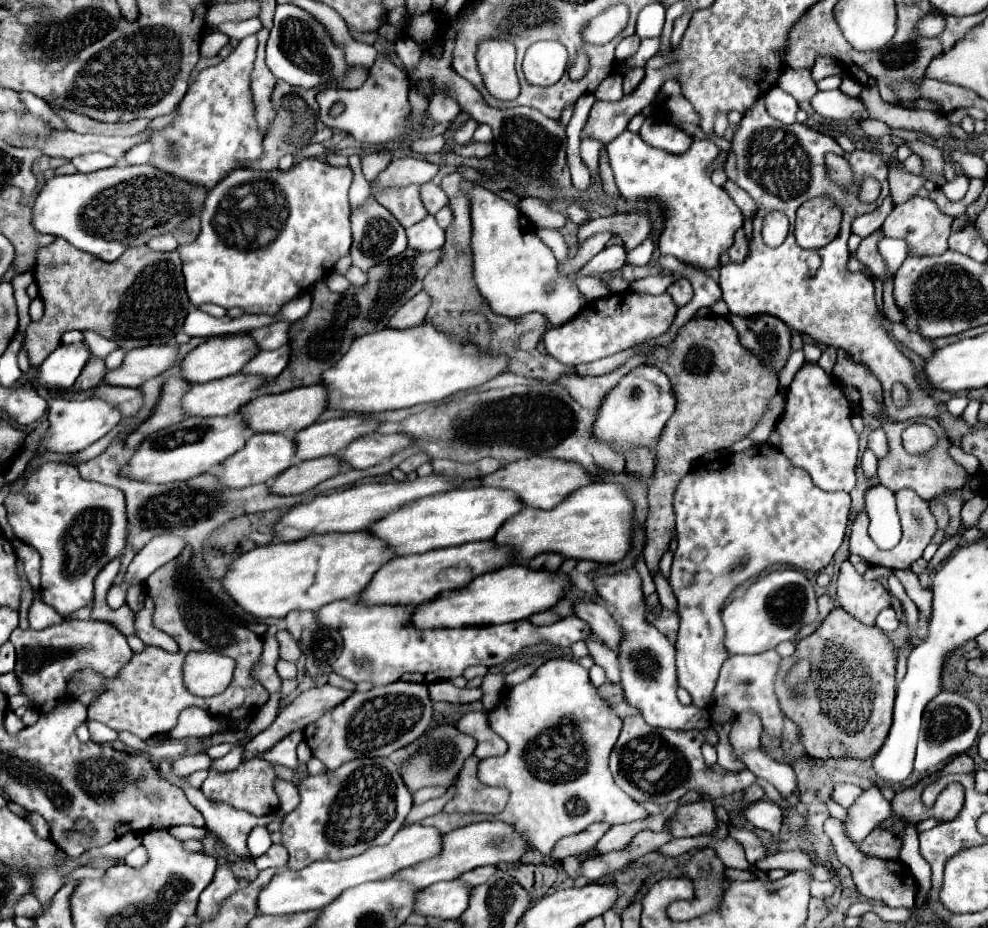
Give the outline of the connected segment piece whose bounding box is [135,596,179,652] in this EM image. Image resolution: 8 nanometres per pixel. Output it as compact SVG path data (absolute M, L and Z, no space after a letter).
M147 596L145 598L145 606L143 610L139 610L135 614L135 634L149 646L159 646L159 648L165 648L167 652L177 652L179 646L177 642L167 636L165 632L157 630L153 624L151 624L151 614L153 614L153 600Z

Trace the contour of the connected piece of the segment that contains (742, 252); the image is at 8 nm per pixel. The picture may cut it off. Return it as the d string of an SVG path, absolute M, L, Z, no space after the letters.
M741 228L741 230L735 232L735 242L733 242L733 246L731 246L727 252L723 252L721 264L741 262L745 256L747 256L747 238L745 238L745 232L743 232L743 228Z

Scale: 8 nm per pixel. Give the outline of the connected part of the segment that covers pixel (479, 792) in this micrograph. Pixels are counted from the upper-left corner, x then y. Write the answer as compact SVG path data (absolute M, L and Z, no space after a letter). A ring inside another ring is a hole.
M471 756L465 760L463 770L457 778L455 796L445 804L445 812L485 812L497 814L507 804L507 792L501 788L481 786L477 780L479 758Z

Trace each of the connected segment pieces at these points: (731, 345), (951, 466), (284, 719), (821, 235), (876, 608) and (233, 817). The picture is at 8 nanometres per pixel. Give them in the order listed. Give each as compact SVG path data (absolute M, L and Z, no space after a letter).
M693 316L679 328L675 340L665 348L669 350L667 360L655 362L653 366L671 378L675 386L677 408L663 428L657 446L659 460L655 466L655 478L649 488L649 544L645 546L643 556L651 574L659 572L659 560L671 546L675 532L673 494L677 484L689 472L691 462L709 452L731 448L735 442L745 438L765 414L769 398L779 392L777 374L767 368L753 352L739 344L737 332L725 316Z
M919 418L919 422L931 426L935 432L939 432L939 446L935 450L931 450L929 454L923 454L923 456L911 456L903 448L902 433L911 424L911 420L902 422L886 421L882 423L882 428L887 436L889 454L883 460L879 460L879 482L883 486L887 486L889 490L893 490L893 492L903 490L903 488L915 490L925 500L933 500L933 498L937 498L941 494L947 494L947 492L963 488L963 484L967 482L967 472L965 472L965 468L961 464L957 464L949 456L949 448L953 446L953 438L949 436L949 430L939 420L935 420L935 418Z
M325 684L321 688L309 688L309 690L301 692L287 708L283 708L279 712L279 716L267 730L263 730L251 742L245 744L243 760L255 758L255 752L265 752L271 746L275 746L289 732L305 728L307 724L319 720L327 710L335 708L349 694L351 692L345 692L331 684Z
M815 196L797 210L797 244L801 248L827 246L839 232L841 208L829 196Z
M845 560L837 580L837 602L851 616L869 626L871 618L875 620L883 608L893 606L893 596L881 582L865 582L851 562Z
M163 760L161 764L159 764L159 770L163 770L163 774L165 774L165 780L167 782L171 782L173 786L177 786L177 788L181 788L183 792L185 792L185 796L187 796L187 800L203 814L203 818L205 818L205 826L229 848L229 850L233 850L241 860L253 860L253 856L249 854L249 848L247 848L247 836L249 836L249 832L255 828L255 826L265 826L267 822L271 822L276 817L280 817L283 819L285 817L284 812L274 812L269 815L263 816L263 818L259 818L259 816L251 816L249 812L243 812L243 810L239 810L239 808L231 808L231 804L223 804L223 802L213 802L213 800L209 800L209 798L205 798L203 796L203 792L199 790L199 788L193 788L191 784L187 784L181 776L175 776L173 772L171 772L171 762L169 760Z

